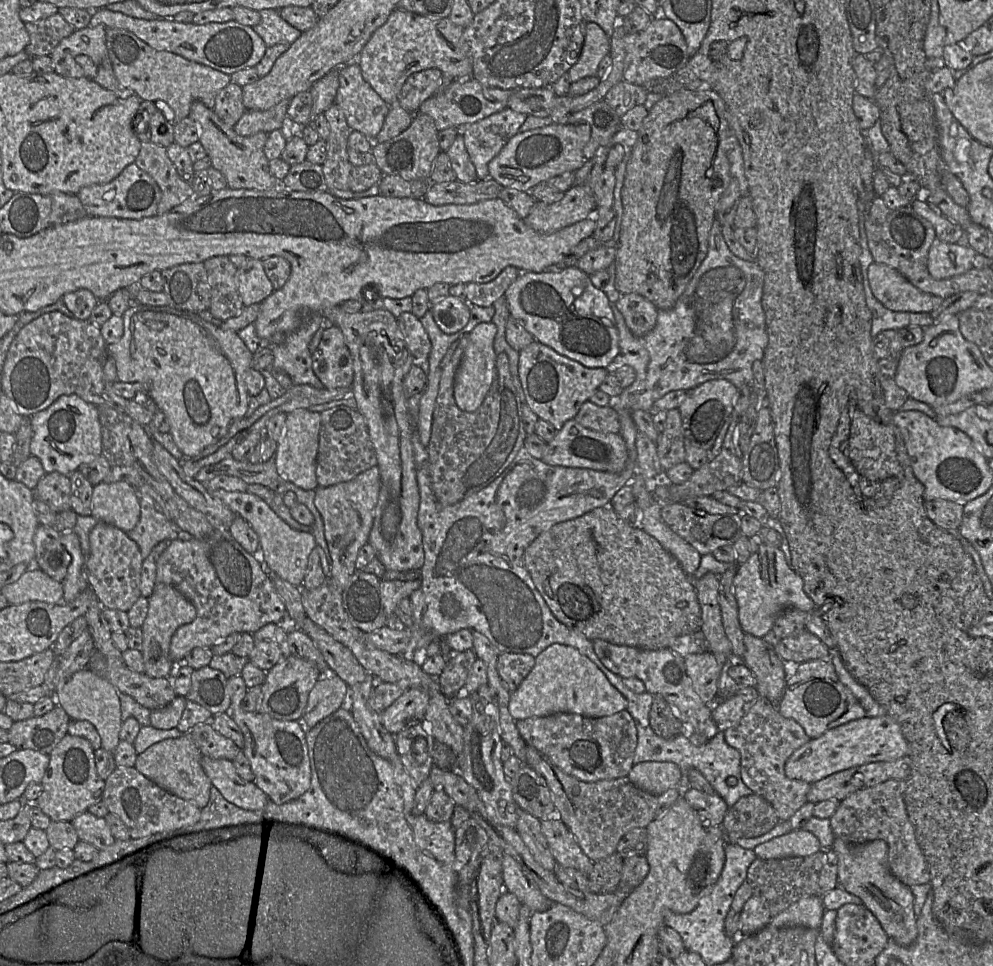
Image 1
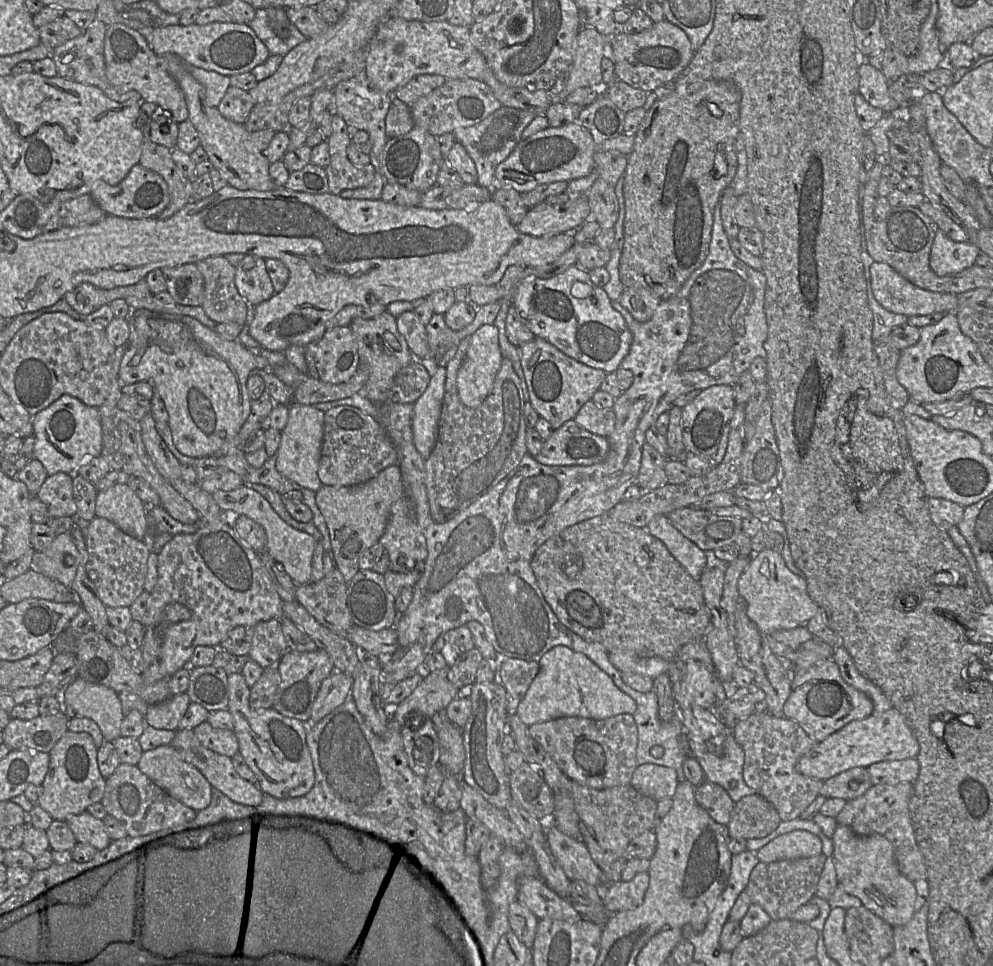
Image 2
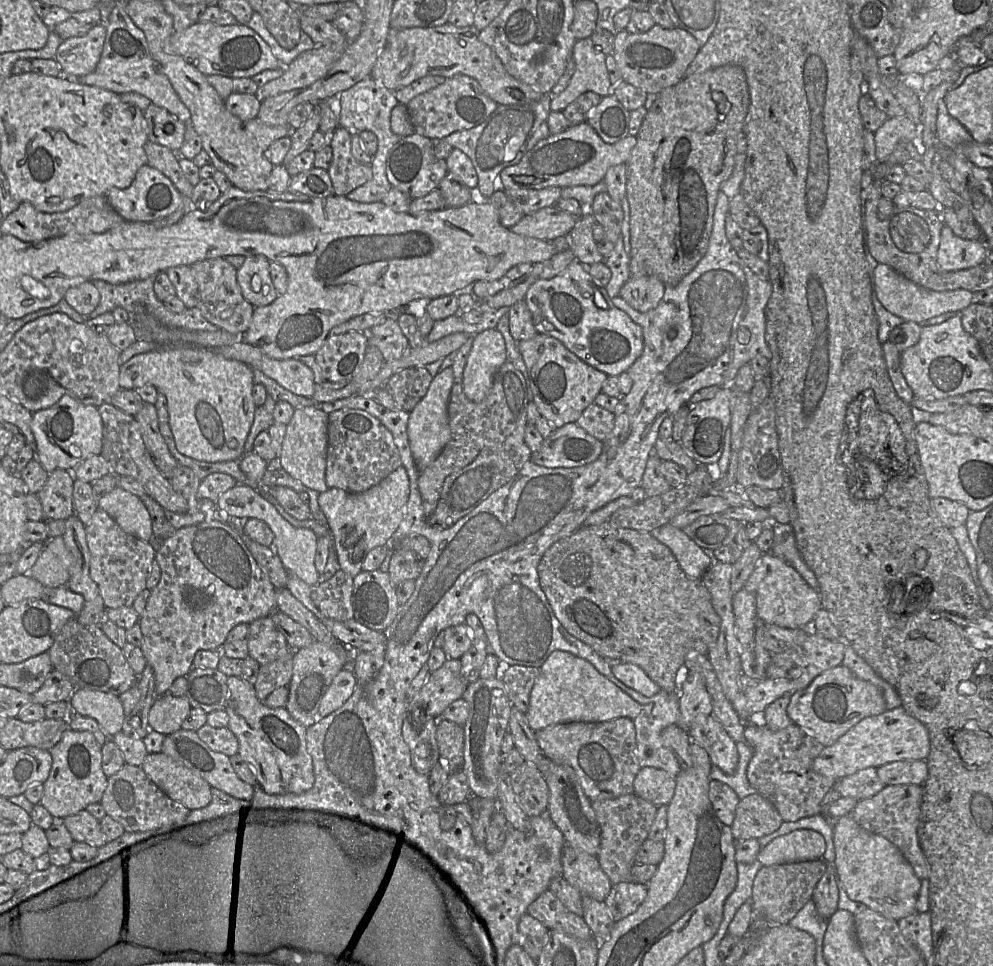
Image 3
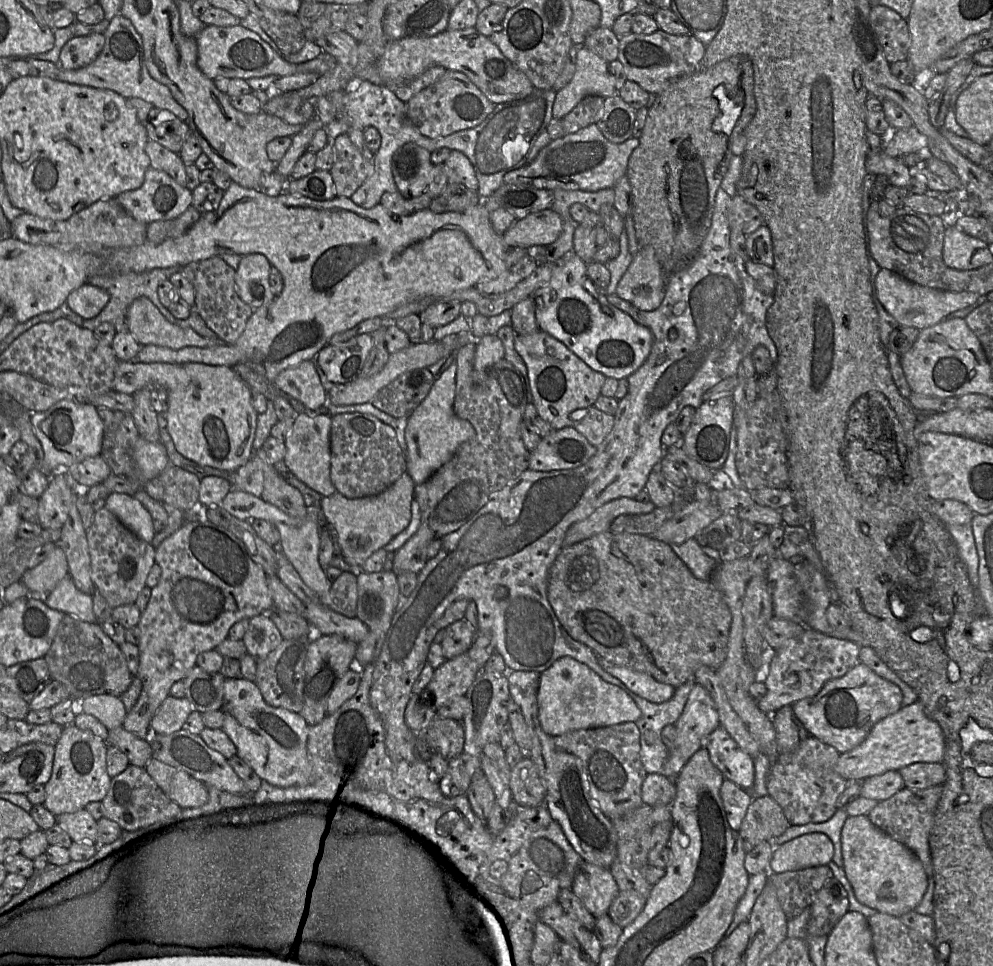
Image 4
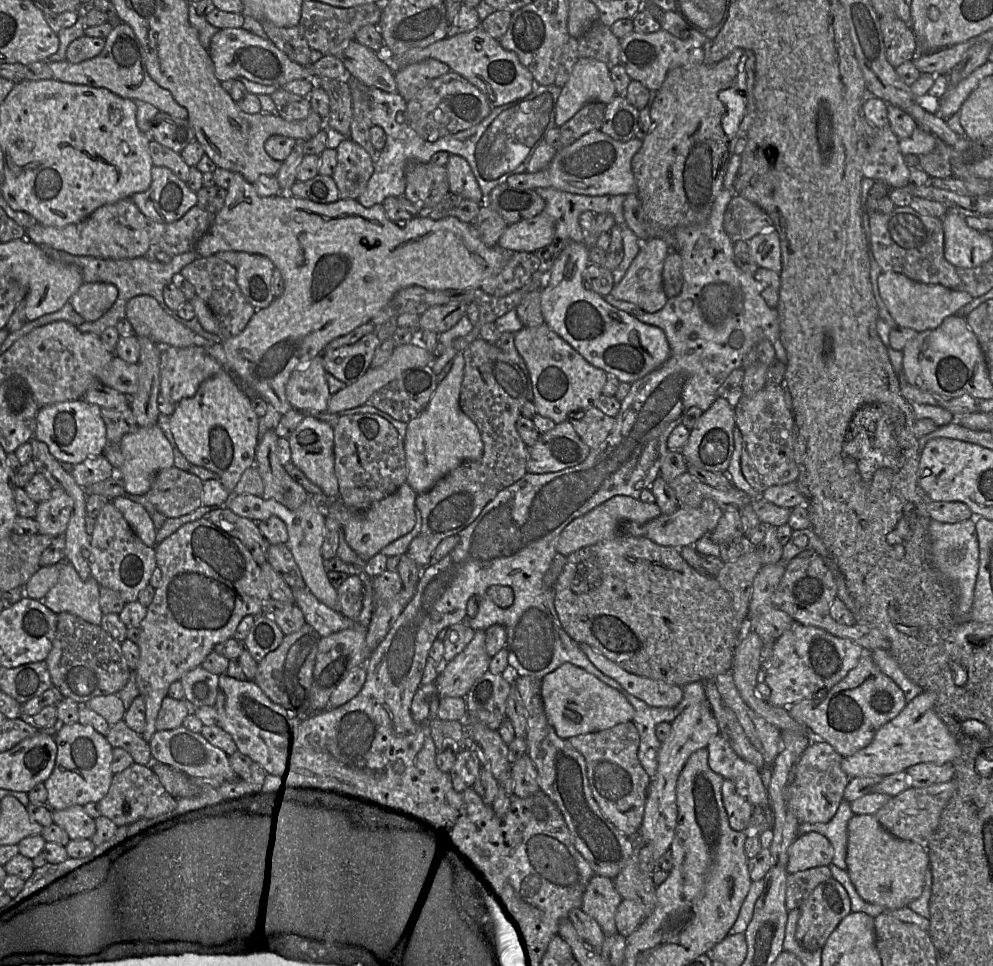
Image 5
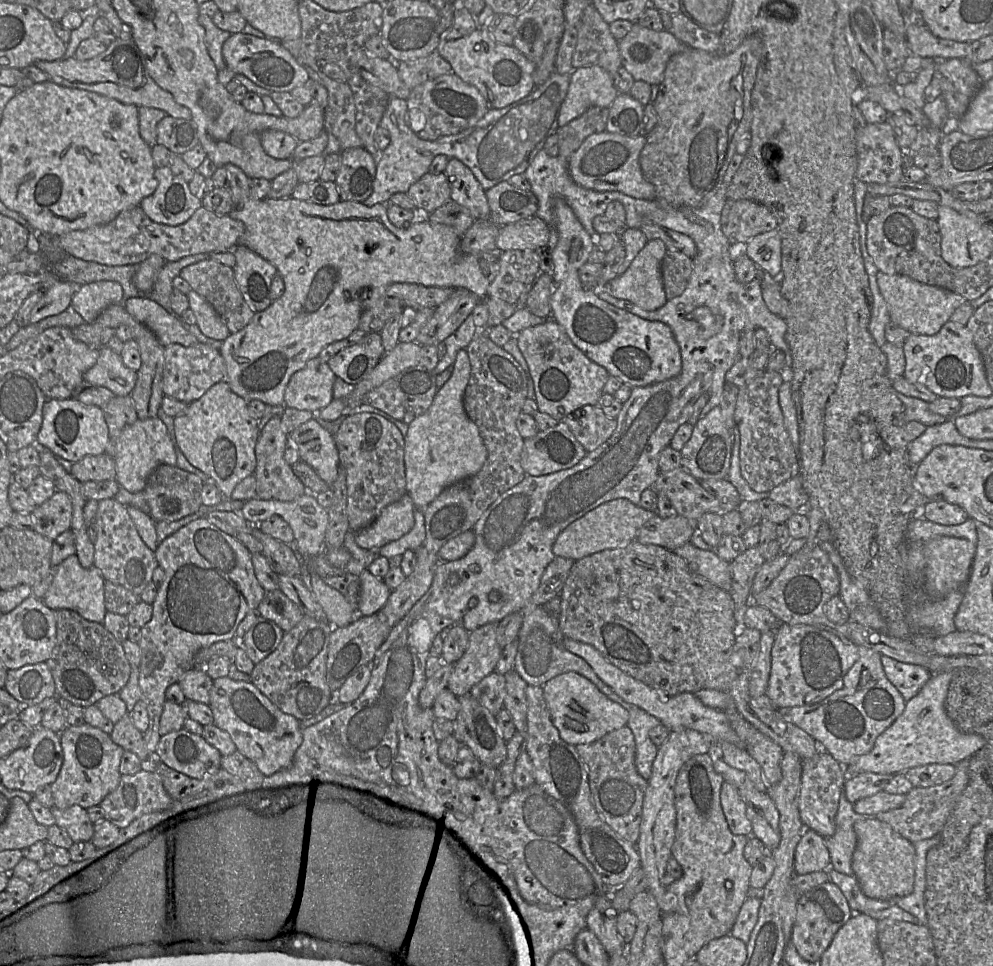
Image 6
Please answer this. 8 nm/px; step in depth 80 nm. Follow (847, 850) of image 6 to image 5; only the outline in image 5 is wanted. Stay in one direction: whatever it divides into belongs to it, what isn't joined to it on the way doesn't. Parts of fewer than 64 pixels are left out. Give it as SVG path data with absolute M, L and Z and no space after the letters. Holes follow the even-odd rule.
M842 800L836 814L829 822L815 824L800 823L798 834L803 835L808 832L818 832L825 836L834 848L832 863L846 871L847 825L853 816L854 813L851 810L850 803Z

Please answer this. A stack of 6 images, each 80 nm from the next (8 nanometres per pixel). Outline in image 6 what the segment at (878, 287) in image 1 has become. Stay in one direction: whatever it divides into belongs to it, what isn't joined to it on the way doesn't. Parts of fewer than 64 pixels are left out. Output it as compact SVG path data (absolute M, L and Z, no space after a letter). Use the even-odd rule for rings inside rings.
M879 271L877 284L890 314L890 322L911 334L934 335L950 319L959 306L967 301L964 297L944 288L916 281L903 274L886 274Z

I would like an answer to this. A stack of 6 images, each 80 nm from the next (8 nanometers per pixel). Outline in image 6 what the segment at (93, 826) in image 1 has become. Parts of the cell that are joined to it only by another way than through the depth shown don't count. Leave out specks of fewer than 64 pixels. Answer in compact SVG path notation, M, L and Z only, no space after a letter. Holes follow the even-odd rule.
M72 805L66 809L51 807L55 824L65 829L74 842L91 841L94 834L93 823L86 809L80 805Z

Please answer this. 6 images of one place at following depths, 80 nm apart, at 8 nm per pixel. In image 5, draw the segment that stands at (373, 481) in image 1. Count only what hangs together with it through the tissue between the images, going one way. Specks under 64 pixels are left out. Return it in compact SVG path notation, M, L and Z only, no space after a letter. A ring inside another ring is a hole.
M408 482L403 483L393 494L378 501L365 511L347 507L340 498L332 498L328 513L336 519L348 545L364 561L368 561L381 549L409 533L415 525L415 499L417 493Z

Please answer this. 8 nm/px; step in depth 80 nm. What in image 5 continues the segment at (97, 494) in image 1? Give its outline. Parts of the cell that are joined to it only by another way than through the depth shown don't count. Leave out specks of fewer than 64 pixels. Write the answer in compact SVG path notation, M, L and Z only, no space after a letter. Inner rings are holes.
M125 496L114 498L112 503L122 513L131 529L145 545L148 547L157 545L157 531L151 517L142 505L131 501Z

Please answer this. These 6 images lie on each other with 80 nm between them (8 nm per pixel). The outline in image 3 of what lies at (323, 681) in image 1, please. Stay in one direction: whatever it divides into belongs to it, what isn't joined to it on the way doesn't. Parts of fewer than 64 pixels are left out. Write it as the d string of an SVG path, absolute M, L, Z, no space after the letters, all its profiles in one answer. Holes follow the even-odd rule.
M344 667L333 679L323 696L319 709L318 720L341 707L352 695L357 679L348 667Z

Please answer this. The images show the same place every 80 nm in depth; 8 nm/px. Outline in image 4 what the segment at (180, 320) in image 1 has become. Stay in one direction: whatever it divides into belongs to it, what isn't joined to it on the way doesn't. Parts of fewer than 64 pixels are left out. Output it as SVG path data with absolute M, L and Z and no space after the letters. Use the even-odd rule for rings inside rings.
M119 361L113 380L113 390L133 395L144 387L162 386L168 392L168 410L165 417L168 431L177 451L198 464L228 472L236 472L253 455L258 414L252 405L252 391L248 384L225 365L208 365L198 362L166 363Z

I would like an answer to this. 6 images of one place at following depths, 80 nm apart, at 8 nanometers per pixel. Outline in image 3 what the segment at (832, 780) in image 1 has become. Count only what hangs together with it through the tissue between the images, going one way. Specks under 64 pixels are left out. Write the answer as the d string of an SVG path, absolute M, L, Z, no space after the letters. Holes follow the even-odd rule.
M866 768L836 780L835 789L841 797L863 800L879 793L886 785L879 779L875 768Z

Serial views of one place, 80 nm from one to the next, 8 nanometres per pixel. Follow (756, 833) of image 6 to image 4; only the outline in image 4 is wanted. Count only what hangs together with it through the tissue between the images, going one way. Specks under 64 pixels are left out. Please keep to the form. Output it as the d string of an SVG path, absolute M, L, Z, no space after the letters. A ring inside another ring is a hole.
M719 726L703 743L712 764L739 787L750 791L755 781L753 758L742 751L727 731Z

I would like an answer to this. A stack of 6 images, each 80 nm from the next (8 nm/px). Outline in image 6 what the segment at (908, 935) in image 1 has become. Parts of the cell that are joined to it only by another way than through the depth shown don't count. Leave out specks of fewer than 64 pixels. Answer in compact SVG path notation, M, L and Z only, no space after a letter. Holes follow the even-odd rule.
M877 817L856 821L857 844L852 857L852 869L863 893L877 900L893 900L913 892L915 877L914 843L903 838Z

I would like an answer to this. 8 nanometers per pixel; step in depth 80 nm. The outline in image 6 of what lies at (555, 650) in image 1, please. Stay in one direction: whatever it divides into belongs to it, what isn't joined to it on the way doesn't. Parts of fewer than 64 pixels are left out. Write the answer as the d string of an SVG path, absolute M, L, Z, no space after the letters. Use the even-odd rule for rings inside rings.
M576 672L560 674L547 681L542 689L552 723L558 729L561 739L568 744L576 746L592 743L607 733L627 725L628 711Z

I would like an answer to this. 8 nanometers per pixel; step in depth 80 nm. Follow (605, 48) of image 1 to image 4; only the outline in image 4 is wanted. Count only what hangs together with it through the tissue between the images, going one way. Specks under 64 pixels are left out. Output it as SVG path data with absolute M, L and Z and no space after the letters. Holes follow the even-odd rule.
M585 46L577 47L573 78L556 93L552 108L556 119L566 116L586 96L607 98L617 94L614 79L609 73L609 63Z

